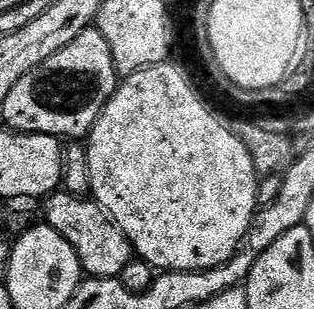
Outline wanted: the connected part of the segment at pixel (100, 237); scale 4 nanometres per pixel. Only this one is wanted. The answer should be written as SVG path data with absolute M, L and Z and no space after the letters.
M57 191L43 202L43 220L51 229L58 231L58 235L62 235L70 247L74 247L80 268L88 277L119 278L122 267L134 259L130 239L95 199L75 197L72 193L64 192Z

